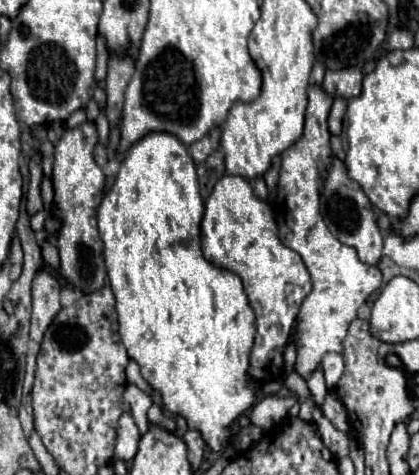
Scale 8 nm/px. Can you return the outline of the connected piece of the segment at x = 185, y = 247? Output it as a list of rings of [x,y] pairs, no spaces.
[[[148,133],[142,139],[138,139],[138,143],[134,143],[122,165],[120,171],[116,175],[116,181],[112,185],[112,189],[106,193],[106,197],[102,199],[100,207],[98,207],[98,229],[100,229],[100,237],[104,241],[104,261],[106,261],[106,273],[110,279],[110,287],[114,291],[116,297],[116,313],[118,313],[118,331],[122,337],[122,343],[128,349],[130,359],[134,359],[140,365],[140,373],[142,377],[148,381],[148,385],[152,389],[156,389],[162,395],[164,407],[170,413],[180,413],[186,417],[188,427],[190,429],[198,429],[204,437],[204,441],[214,449],[220,451],[220,447],[224,447],[230,439],[230,427],[234,425],[234,421],[256,401],[254,391],[246,385],[246,373],[248,373],[248,359],[250,359],[250,349],[254,343],[254,333],[256,333],[256,325],[254,325],[254,311],[248,305],[246,293],[242,289],[242,281],[236,273],[216,267],[214,263],[210,263],[208,259],[204,259],[202,249],[200,249],[200,221],[204,215],[204,201],[200,197],[200,185],[198,185],[198,175],[196,175],[196,165],[186,149],[186,145],[172,133]]]

